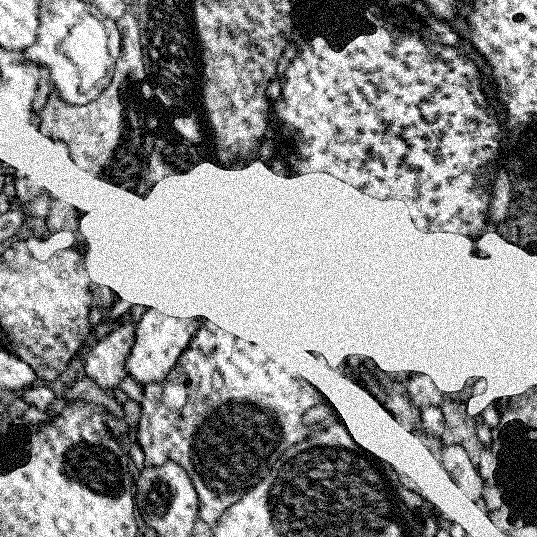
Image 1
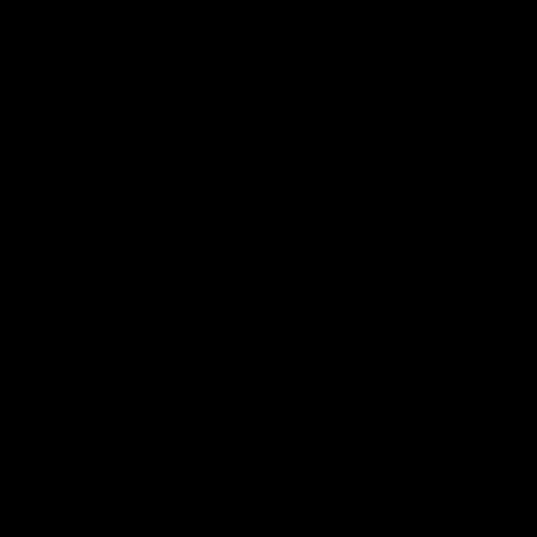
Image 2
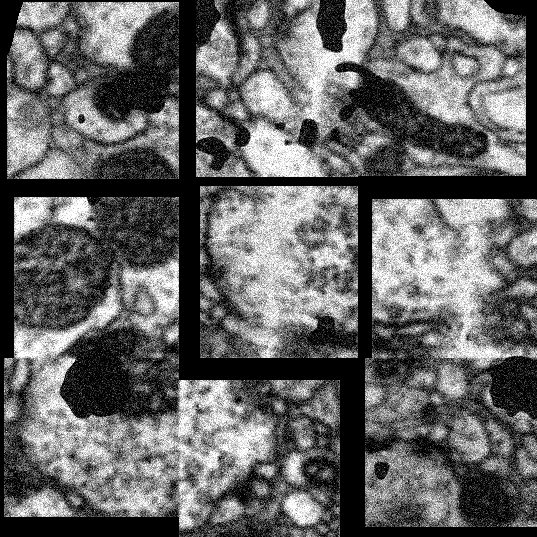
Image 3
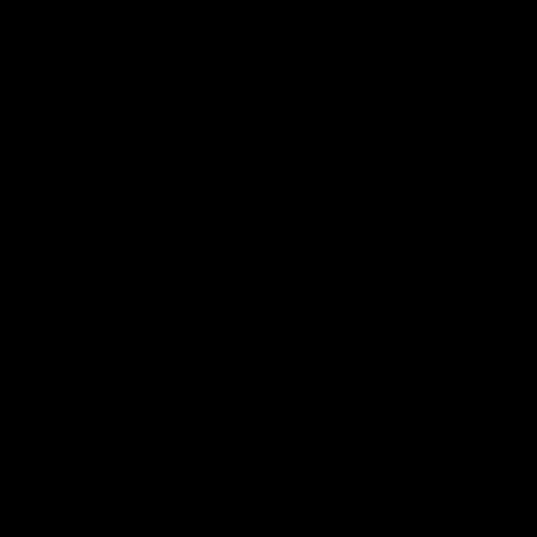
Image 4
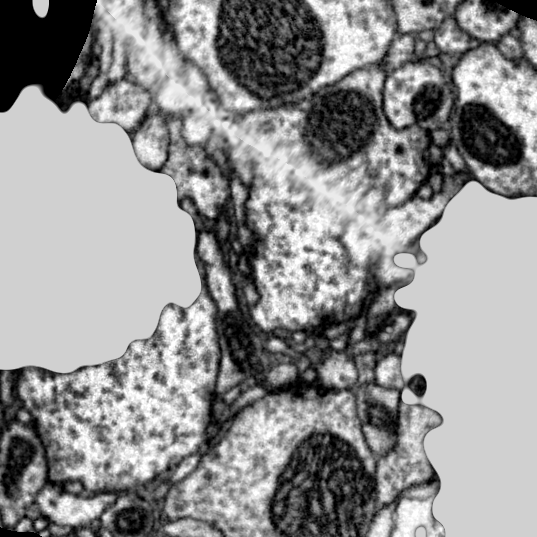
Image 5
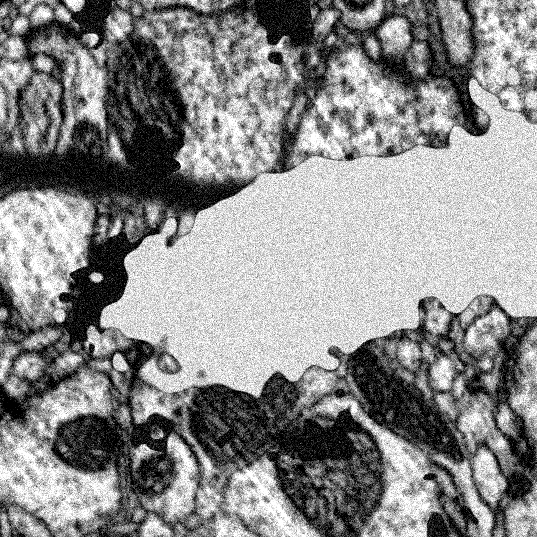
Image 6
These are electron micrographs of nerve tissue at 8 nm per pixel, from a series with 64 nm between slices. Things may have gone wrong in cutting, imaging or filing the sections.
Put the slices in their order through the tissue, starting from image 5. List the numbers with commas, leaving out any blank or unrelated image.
5, 1, 3, 6

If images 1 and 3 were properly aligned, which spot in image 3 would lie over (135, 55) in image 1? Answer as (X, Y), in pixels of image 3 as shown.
(492, 158)

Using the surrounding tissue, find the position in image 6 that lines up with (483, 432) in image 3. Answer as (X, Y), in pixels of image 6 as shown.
(476, 323)

